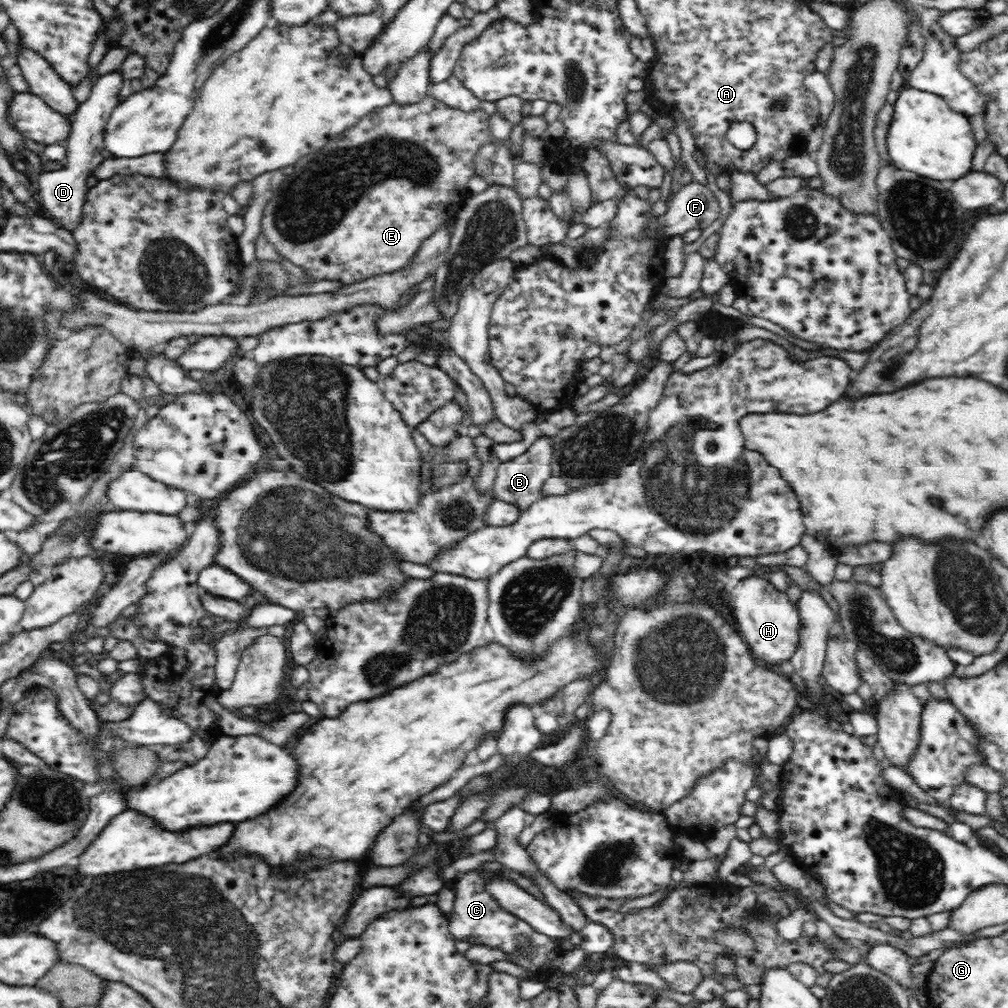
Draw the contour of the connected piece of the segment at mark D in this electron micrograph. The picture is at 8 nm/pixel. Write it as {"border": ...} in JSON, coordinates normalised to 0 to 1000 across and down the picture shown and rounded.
{"border":[[[114,69],[99,74],[90,87],[88,96],[78,102],[75,115],[71,121],[69,135],[63,143],[65,155],[64,168],[41,171],[38,176],[39,192],[44,206],[52,212],[53,216],[60,218],[62,226],[72,230],[82,217],[82,206],[85,196],[85,179],[107,154],[104,150],[103,128],[109,118],[110,111],[117,105],[117,91],[122,83],[119,70]]]}

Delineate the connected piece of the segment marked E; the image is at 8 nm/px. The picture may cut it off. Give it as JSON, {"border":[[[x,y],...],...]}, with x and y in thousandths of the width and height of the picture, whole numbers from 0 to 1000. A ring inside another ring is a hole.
{"border":[[[423,94],[413,103],[394,104],[393,102],[377,106],[361,115],[353,124],[345,126],[338,134],[328,139],[315,149],[301,155],[291,163],[291,169],[276,184],[276,187],[270,192],[268,198],[264,198],[258,221],[260,221],[260,230],[266,240],[274,246],[274,250],[288,258],[290,262],[303,266],[312,277],[336,278],[341,283],[355,280],[361,276],[367,276],[373,272],[381,270],[391,270],[397,268],[405,262],[405,258],[411,254],[415,244],[421,236],[429,234],[429,230],[435,228],[435,224],[452,214],[453,209],[465,194],[465,188],[462,186],[464,179],[471,175],[471,157],[473,151],[481,143],[496,142],[496,139],[487,133],[486,117],[480,109],[468,107],[460,109],[444,105],[435,99],[433,96]]]}

